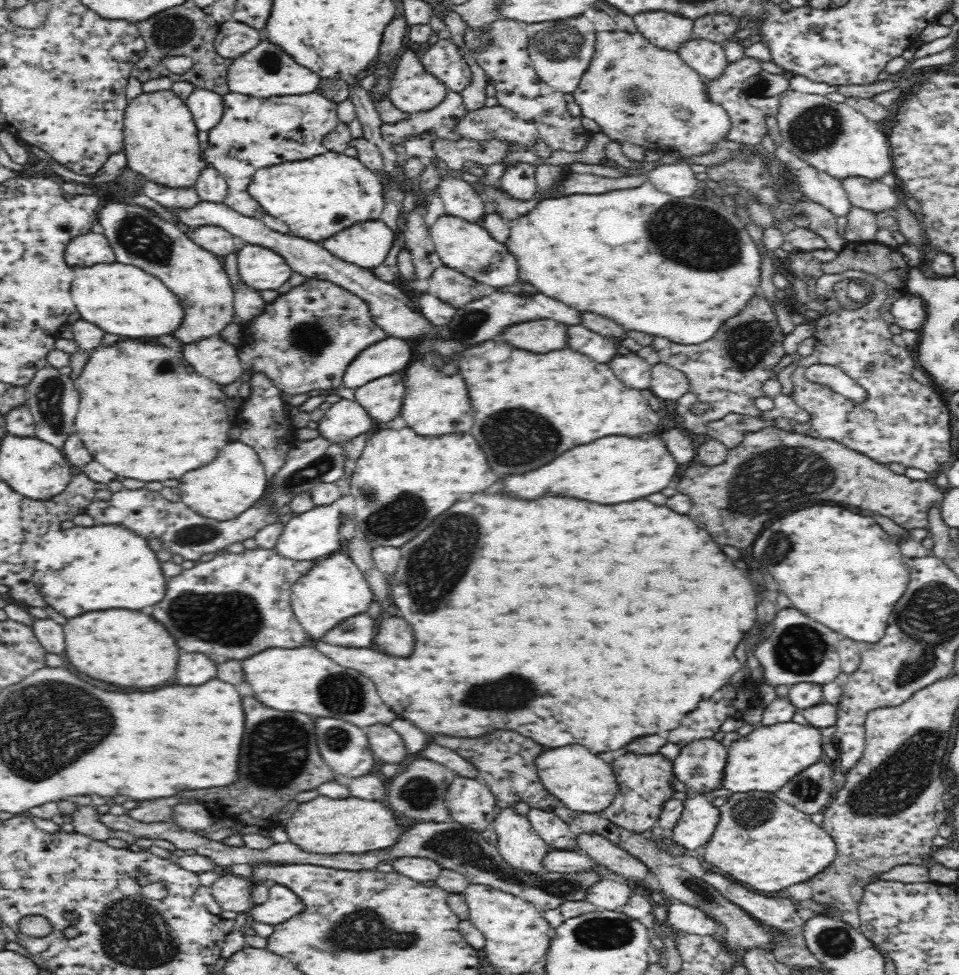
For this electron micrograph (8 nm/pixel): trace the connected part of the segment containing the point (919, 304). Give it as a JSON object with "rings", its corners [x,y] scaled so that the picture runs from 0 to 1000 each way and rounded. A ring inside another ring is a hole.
{"rings":[[[945,299],[930,312],[928,320],[933,332],[943,338],[952,339],[964,332],[967,323],[964,307]]]}

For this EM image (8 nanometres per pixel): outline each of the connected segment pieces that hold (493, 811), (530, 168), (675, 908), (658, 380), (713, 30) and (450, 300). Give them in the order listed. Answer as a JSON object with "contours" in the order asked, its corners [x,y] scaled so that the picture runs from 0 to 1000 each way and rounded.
{"contours":[[[[475,796],[465,814],[465,827],[472,842],[503,854],[513,848],[519,834],[515,815],[501,799]]],[[[538,166],[530,170],[522,181],[522,195],[536,205],[555,205],[561,197],[557,183],[558,170]]],[[[700,927],[696,932],[694,948],[702,954],[724,957],[728,960],[742,960],[749,947],[738,941],[730,931],[715,927]]],[[[692,373],[682,375],[678,400],[689,412],[708,409],[717,402],[717,399],[717,387],[711,381]]],[[[757,15],[734,16],[723,23],[724,39],[747,46],[756,45],[770,31],[772,31],[770,22]]],[[[463,272],[456,275],[445,287],[445,299],[471,316],[482,316],[490,308],[498,308],[501,304],[515,299],[513,295],[503,295],[503,291],[494,289],[494,286]]]]}

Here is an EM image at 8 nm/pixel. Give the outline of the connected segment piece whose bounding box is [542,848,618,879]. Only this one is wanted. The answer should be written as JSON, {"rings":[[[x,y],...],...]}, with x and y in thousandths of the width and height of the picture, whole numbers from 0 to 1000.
{"rings":[[[577,871],[570,875],[568,881],[565,882],[567,890],[571,894],[589,894],[590,896],[603,896],[603,894],[618,894],[625,901],[644,901],[640,893],[628,885],[617,882],[613,877],[602,872],[581,872]]]}

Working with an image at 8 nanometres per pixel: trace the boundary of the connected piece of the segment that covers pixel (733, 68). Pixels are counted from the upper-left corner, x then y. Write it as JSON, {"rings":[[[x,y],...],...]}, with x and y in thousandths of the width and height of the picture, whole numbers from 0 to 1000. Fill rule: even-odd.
{"rings":[[[778,58],[770,62],[770,64],[765,64],[765,66],[759,66],[757,74],[753,76],[753,80],[736,83],[738,98],[747,107],[754,109],[761,117],[762,125],[764,125],[762,135],[759,137],[759,144],[769,146],[772,150],[791,150],[792,144],[800,137],[799,119],[773,98],[776,82],[786,78],[786,75],[789,75],[792,71],[795,71],[794,62],[786,58]]]}

